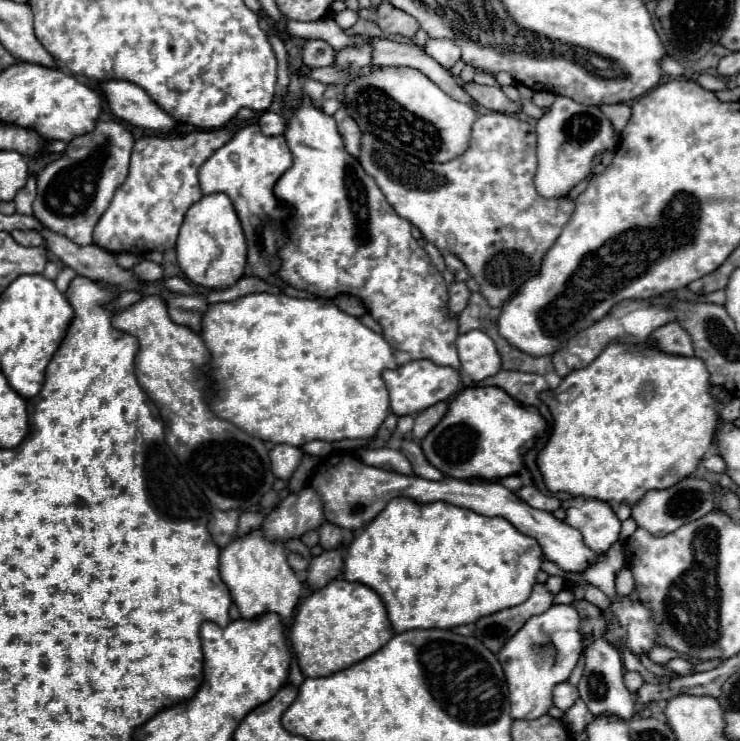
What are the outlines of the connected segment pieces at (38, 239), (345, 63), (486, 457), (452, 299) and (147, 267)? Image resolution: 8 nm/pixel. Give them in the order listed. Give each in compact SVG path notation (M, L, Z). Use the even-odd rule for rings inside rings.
M11 231L11 237L25 247L39 247L43 245L43 237L37 231Z
M369 43L359 45L359 47L351 45L351 47L345 47L337 53L335 65L343 67L343 69L349 69L349 71L357 71L357 69L369 65L371 57L373 57L373 47Z
M465 387L451 401L447 415L421 441L427 461L455 479L487 479L497 481L517 475L523 467L523 457L533 449L537 433L547 429L541 413L531 405L515 403L499 387Z
M457 281L457 283L449 285L449 311L455 313L455 315L461 313L467 307L469 295L471 295L471 291L469 291L467 283Z
M141 261L139 265L133 267L133 273L143 281L157 281L163 277L163 267L153 261Z

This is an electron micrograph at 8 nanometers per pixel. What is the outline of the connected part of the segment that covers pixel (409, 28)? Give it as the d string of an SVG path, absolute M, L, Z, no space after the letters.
M381 3L377 7L377 25L383 33L399 33L405 37L411 37L419 29L415 17L407 15L405 11L399 11L391 3Z

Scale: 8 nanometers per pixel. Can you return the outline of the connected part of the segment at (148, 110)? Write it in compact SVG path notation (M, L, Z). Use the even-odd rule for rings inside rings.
M105 81L101 83L111 111L129 125L151 129L157 133L169 133L177 121L163 111L141 87L129 81Z

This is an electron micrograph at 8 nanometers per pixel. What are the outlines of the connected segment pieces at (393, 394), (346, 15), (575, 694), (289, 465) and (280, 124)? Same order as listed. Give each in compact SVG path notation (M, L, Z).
M421 359L421 361L409 361L407 365L393 369L393 371L385 371L383 373L383 381L387 385L389 391L389 405L391 411L401 417L401 415L415 415L439 401L447 401L449 397L453 397L459 389L461 389L461 375L459 371L455 371L453 367L441 367L431 363L429 359Z
M345 9L345 11L337 13L333 19L335 19L335 23L337 23L341 29L349 29L349 27L353 27L353 25L357 23L359 15L357 15L355 11L351 11L351 9Z
M559 683L555 685L553 689L553 703L561 709L561 711L567 711L571 705L575 705L575 701L579 699L579 691L575 685L571 683Z
M275 445L271 449L269 457L271 457L271 469L273 469L275 477L289 479L293 475L293 471L297 469L297 465L301 463L303 451L293 445Z
M265 111L261 117L259 117L259 127L265 135L283 135L285 133L285 117L283 115L277 115L273 111Z

